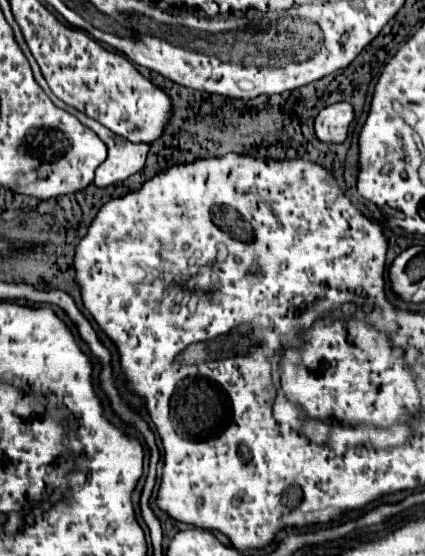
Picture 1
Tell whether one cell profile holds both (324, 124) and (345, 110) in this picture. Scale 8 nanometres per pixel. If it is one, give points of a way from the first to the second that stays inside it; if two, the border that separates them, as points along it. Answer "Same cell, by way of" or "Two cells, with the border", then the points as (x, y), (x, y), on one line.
Same cell, by way of (334, 112)

